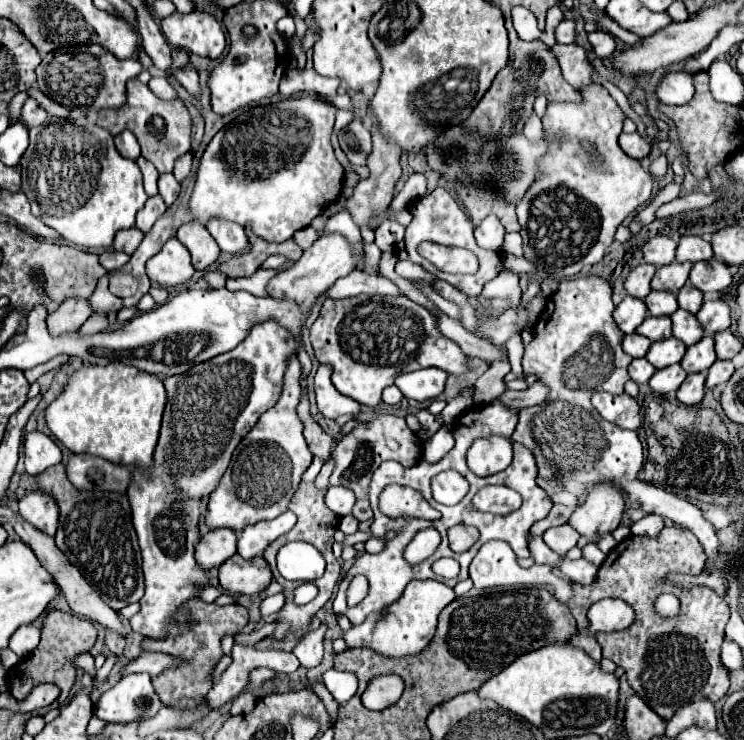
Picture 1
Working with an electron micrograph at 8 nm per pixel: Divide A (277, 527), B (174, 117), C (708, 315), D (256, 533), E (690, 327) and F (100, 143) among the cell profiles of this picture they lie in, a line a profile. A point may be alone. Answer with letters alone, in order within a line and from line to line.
A D
B
C
E
F

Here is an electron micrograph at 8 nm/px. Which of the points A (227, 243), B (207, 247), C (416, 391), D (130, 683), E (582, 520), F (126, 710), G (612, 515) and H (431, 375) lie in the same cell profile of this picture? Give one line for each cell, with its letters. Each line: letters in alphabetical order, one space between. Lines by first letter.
A
B
C H
D F
E G

